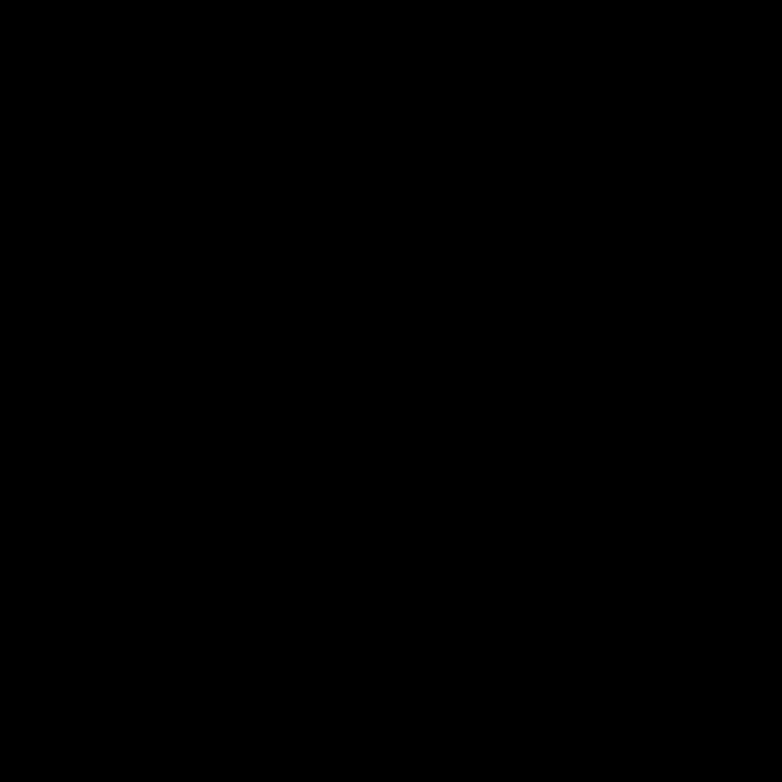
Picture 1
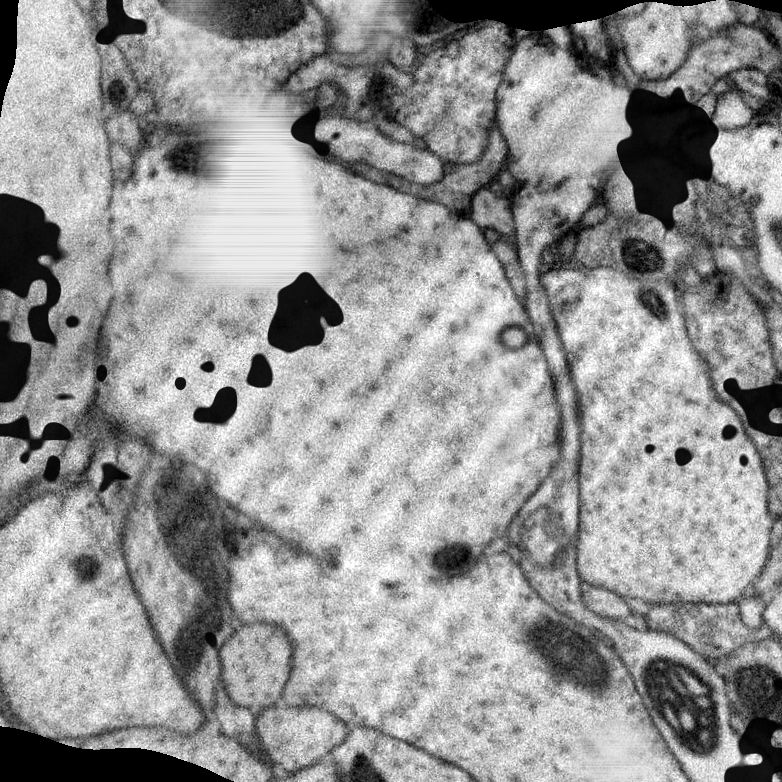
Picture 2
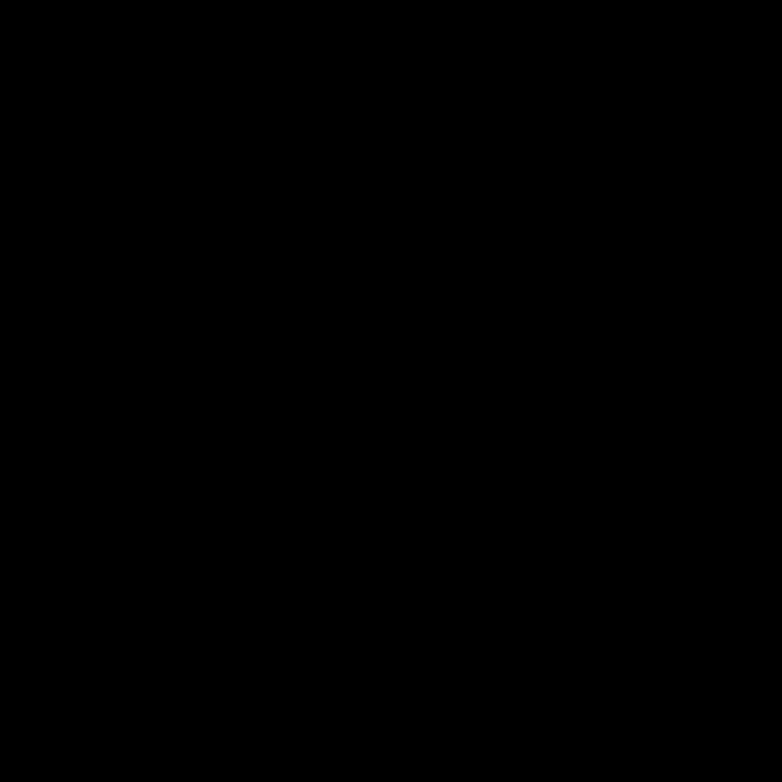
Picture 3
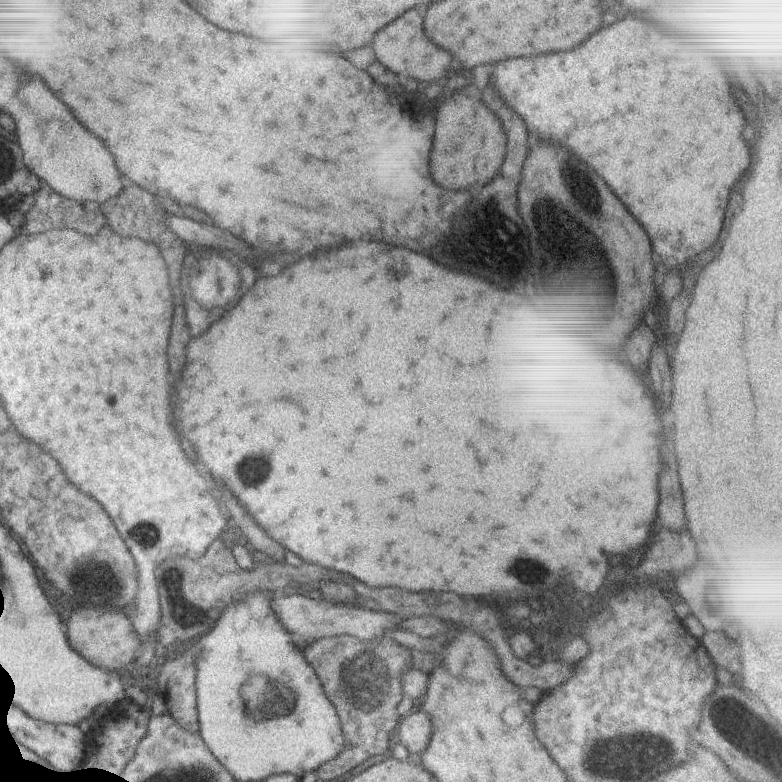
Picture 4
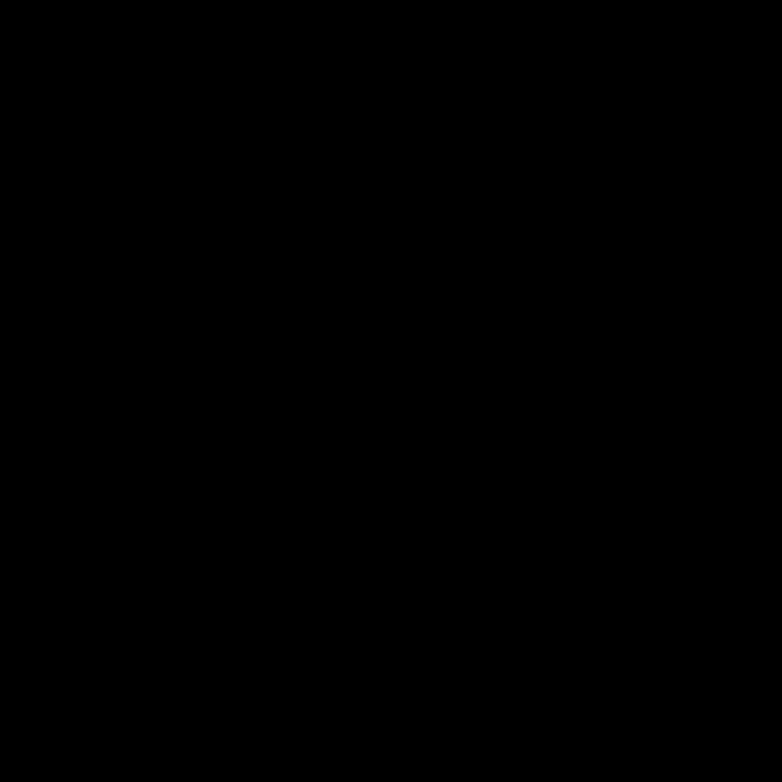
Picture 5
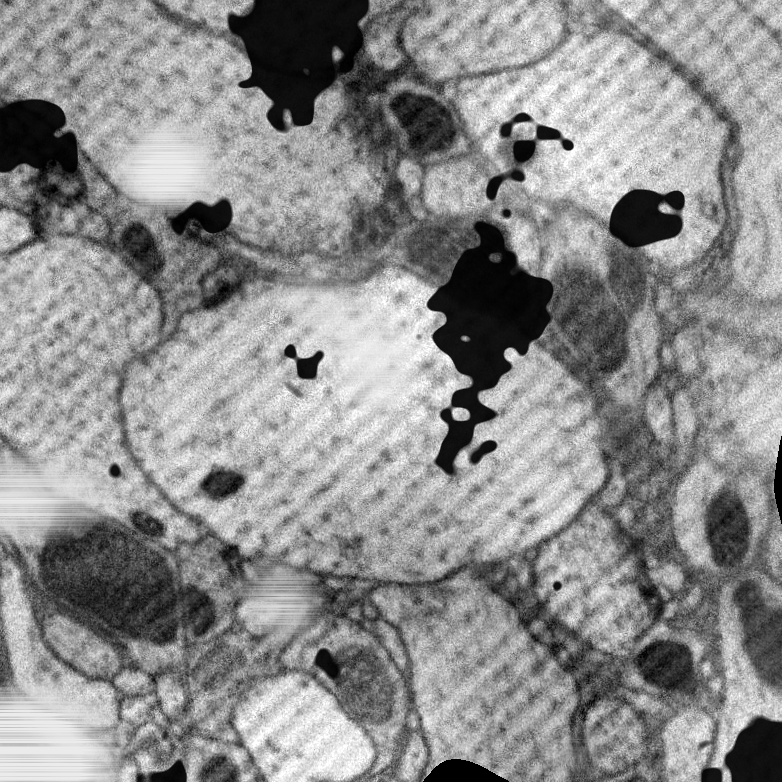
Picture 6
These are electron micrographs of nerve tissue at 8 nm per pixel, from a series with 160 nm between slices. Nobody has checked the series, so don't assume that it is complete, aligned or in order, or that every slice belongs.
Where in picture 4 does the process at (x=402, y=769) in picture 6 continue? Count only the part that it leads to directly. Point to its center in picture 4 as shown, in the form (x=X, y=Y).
(x=416, y=730)

